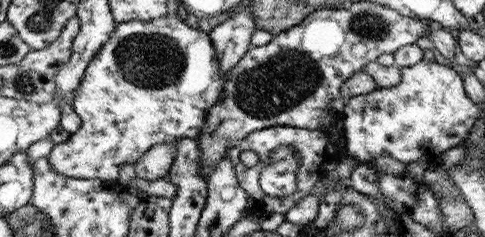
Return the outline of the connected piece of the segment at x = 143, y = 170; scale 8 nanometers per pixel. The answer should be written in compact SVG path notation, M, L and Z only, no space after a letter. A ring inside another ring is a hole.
M180 139L172 143L158 144L150 152L143 155L143 158L135 164L135 174L142 179L155 180L167 176L172 166L173 156Z

